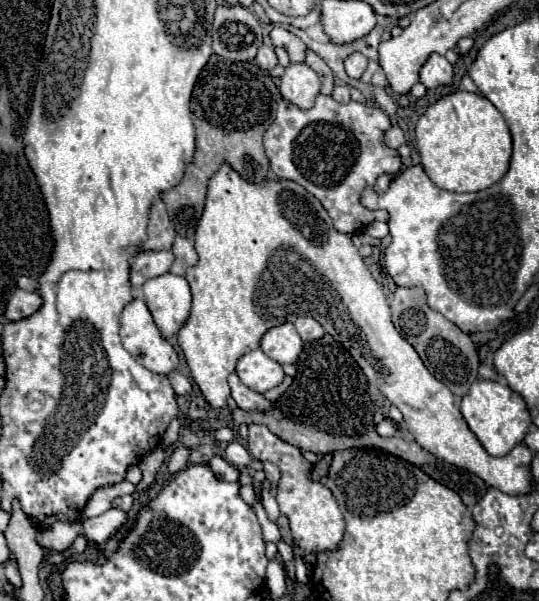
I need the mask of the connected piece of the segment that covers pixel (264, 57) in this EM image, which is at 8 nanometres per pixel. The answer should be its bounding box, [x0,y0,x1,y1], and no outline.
[256,45,278,71]

